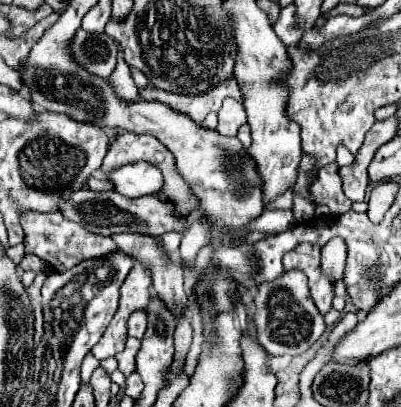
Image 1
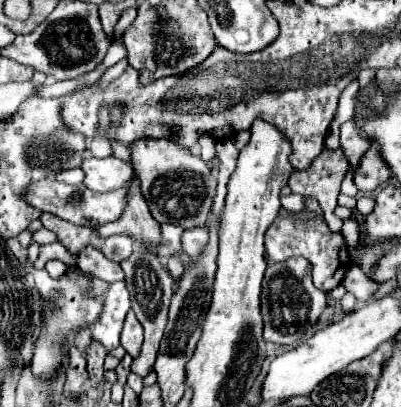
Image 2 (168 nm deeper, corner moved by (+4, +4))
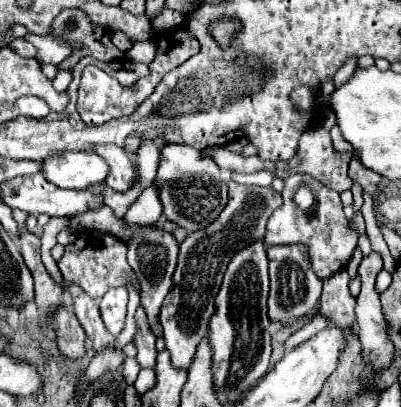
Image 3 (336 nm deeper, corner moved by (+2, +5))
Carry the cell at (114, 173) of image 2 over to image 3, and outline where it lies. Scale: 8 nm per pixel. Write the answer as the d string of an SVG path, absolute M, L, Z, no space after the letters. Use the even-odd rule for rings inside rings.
M67 150L43 160L41 174L59 188L81 190L91 184L105 184L107 164L93 152Z

